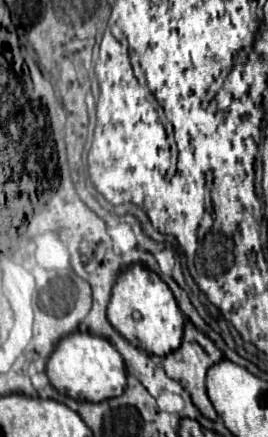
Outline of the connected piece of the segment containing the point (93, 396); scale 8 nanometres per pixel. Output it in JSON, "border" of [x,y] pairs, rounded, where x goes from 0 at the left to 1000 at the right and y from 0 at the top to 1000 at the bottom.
{"border":[[[276,757],[224,776],[172,831],[172,854],[194,886],[284,918],[366,922],[410,908],[440,908],[470,886],[470,844],[440,799],[403,776],[306,757]]]}

